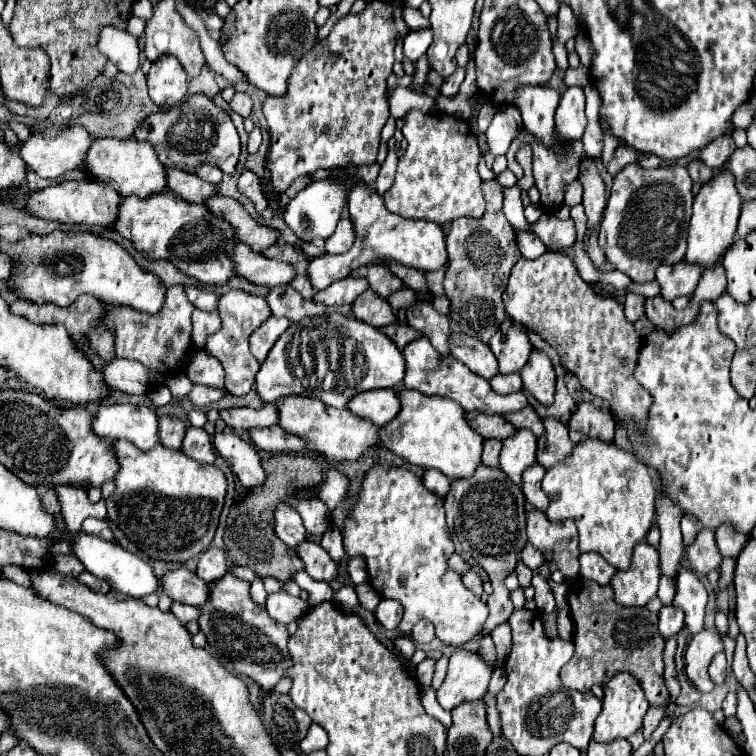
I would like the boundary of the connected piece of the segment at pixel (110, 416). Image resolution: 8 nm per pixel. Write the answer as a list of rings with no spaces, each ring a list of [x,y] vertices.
[[[101,404],[93,416],[91,428],[101,438],[125,438],[143,450],[159,442],[157,414],[145,404]]]

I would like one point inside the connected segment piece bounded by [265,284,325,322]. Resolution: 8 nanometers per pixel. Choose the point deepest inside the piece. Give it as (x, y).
(283, 300)

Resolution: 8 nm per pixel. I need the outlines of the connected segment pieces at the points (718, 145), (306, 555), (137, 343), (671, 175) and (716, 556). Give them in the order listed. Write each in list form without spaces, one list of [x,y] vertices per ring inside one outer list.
[[[721,136],[719,140],[713,140],[701,150],[699,160],[711,170],[719,170],[719,166],[725,164],[727,156],[731,156],[733,150],[735,150],[735,142],[731,140],[731,136]]]
[[[311,540],[301,542],[297,548],[297,556],[303,560],[305,572],[313,580],[331,582],[339,572],[339,566],[331,560],[331,556],[317,542],[311,542]]]
[[[171,286],[165,292],[165,302],[157,314],[135,312],[127,306],[107,308],[107,326],[115,328],[115,348],[117,358],[139,360],[151,372],[170,375],[182,371],[183,362],[191,348],[191,314],[195,306],[187,300],[183,286]]]
[[[627,164],[619,176],[613,178],[611,198],[603,212],[601,230],[599,230],[599,246],[603,248],[607,260],[627,274],[633,282],[651,282],[655,280],[655,268],[661,264],[677,264],[685,258],[687,250],[687,226],[691,218],[693,180],[685,166],[659,166],[655,170],[645,170],[639,164]]]
[[[709,528],[699,530],[693,544],[687,548],[687,558],[691,568],[701,574],[717,570],[721,564],[721,554],[715,542],[715,532]]]

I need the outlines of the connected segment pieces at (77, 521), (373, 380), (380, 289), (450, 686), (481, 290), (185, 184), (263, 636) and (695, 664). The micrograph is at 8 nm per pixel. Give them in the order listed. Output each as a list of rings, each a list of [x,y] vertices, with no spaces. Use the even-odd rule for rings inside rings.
[[[51,486],[51,490],[57,494],[63,518],[67,522],[69,528],[81,528],[81,522],[89,516],[93,518],[105,518],[107,508],[105,508],[105,500],[99,500],[97,504],[87,500],[87,494],[81,488],[75,486]]]
[[[351,320],[351,332],[349,332],[351,338],[355,338],[359,342],[359,352],[365,356],[365,362],[367,362],[367,368],[365,368],[365,376],[363,380],[359,382],[359,386],[355,388],[345,388],[345,392],[325,392],[325,390],[319,390],[317,396],[329,404],[329,406],[337,406],[337,408],[345,408],[345,404],[359,392],[365,392],[365,390],[379,390],[379,388],[395,388],[403,382],[405,378],[405,356],[403,352],[397,348],[397,344],[385,336],[379,328],[373,328],[373,326],[367,326],[359,320]]]
[[[383,264],[361,266],[361,268],[353,270],[351,276],[361,276],[361,278],[365,278],[365,280],[369,282],[369,288],[371,288],[373,292],[377,292],[379,296],[383,296],[383,298],[391,296],[393,292],[397,292],[397,290],[403,286],[403,282],[401,282],[397,276],[393,276],[391,270],[389,270],[387,266],[383,266]]]
[[[457,650],[449,658],[447,676],[437,690],[437,700],[445,710],[457,708],[461,702],[477,700],[485,694],[491,680],[491,666],[479,654]]]
[[[497,180],[483,182],[483,192],[487,200],[485,214],[479,220],[457,218],[451,224],[451,232],[447,236],[449,264],[445,272],[445,296],[451,302],[451,330],[487,342],[499,330],[499,324],[507,318],[501,296],[509,270],[521,258],[521,252],[515,242],[515,230],[501,210],[503,186]]]
[[[167,168],[167,188],[179,194],[187,202],[205,204],[207,196],[215,194],[213,184],[201,180],[197,174],[183,172],[179,168]]]
[[[231,572],[211,582],[209,600],[199,608],[201,614],[197,618],[197,624],[201,632],[207,636],[207,644],[215,652],[215,656],[231,664],[231,668],[237,674],[255,680],[263,690],[271,690],[291,666],[287,650],[289,634],[285,624],[275,622],[263,606],[251,602],[247,586],[249,586],[247,580],[241,580]]]
[[[705,628],[699,634],[695,634],[687,646],[685,652],[687,676],[701,692],[711,692],[715,688],[715,684],[707,674],[707,666],[711,658],[721,650],[723,650],[723,640],[713,628]]]

